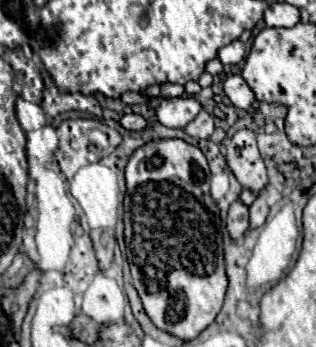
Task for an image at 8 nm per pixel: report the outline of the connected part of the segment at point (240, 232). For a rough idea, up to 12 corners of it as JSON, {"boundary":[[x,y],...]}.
{"boundary":[[236,200],[228,210],[226,228],[232,240],[248,230],[248,206]]}

